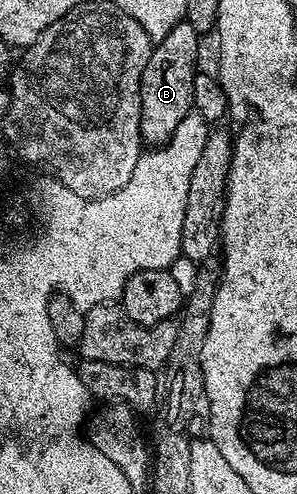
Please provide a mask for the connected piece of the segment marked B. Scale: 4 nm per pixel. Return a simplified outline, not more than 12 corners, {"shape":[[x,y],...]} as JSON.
{"shape":[[197,29],[156,39],[141,77],[141,140],[171,140],[193,110]]}

